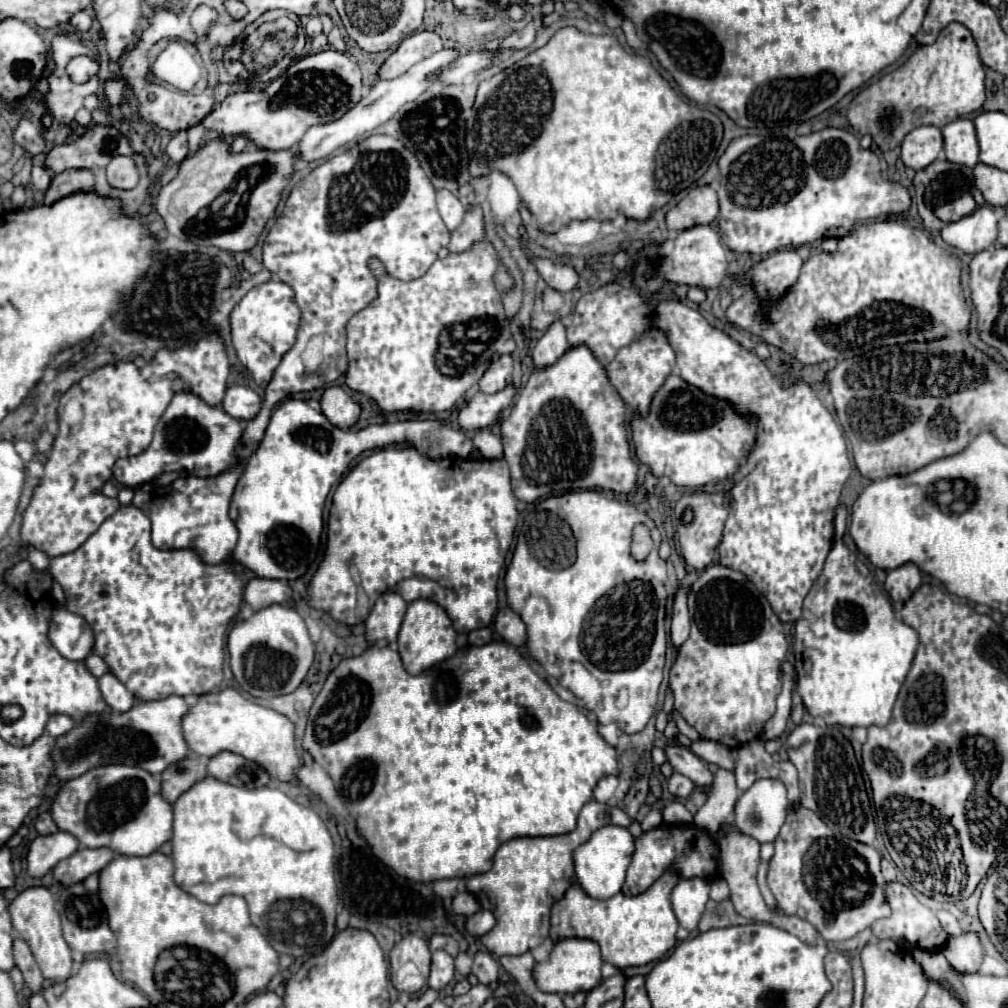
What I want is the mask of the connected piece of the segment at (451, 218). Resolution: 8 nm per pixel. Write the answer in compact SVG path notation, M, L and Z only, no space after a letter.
M441 189L437 193L437 209L439 209L445 223L461 223L463 213L465 213L461 201L453 193L449 193L447 189Z

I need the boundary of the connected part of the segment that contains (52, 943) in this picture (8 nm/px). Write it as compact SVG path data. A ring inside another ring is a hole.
M47 887L25 889L11 901L9 915L13 919L15 937L21 937L23 941L27 941L37 965L41 967L43 977L49 981L65 981L71 975L73 959L71 959L71 949L63 939L61 919L55 907L55 897L49 893L49 889Z

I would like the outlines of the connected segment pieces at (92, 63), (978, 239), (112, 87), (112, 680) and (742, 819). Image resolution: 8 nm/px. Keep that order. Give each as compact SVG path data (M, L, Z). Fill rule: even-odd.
M85 55L75 57L67 65L67 73L69 73L69 77L73 77L73 81L87 81L97 71L99 71L99 61L97 59L89 59Z
M983 205L971 215L945 225L941 237L947 245L971 255L991 247L997 239L997 217L993 207Z
M119 81L107 83L107 87L105 87L105 97L109 99L111 105L123 103L123 83L119 83Z
M105 673L99 679L99 685L101 685L101 693L103 693L103 697L111 709L125 711L125 709L133 707L133 703L135 703L133 693L127 691L127 687L113 673Z
M761 779L755 781L735 803L735 821L733 825L737 827L737 831L741 831L743 835L749 835L753 839L757 839L759 843L773 843L781 825L785 823L789 811L789 799L787 799L787 789L781 781L773 781L773 779Z

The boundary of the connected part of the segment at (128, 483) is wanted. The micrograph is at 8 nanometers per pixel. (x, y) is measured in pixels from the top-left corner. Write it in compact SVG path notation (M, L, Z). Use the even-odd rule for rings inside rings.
M179 391L157 421L151 445L139 455L117 459L113 465L113 477L125 487L139 487L165 471L181 469L189 469L197 477L215 477L233 465L235 447L241 439L243 427L241 421L227 415L221 407L211 407L201 397L189 391Z

